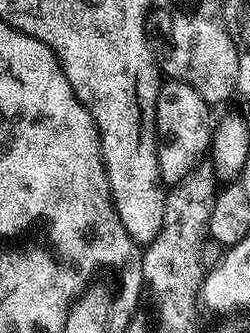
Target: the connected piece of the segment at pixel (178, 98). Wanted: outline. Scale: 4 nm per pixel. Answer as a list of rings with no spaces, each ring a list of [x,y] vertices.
[[[168,80],[161,83],[156,99],[156,130],[160,137],[156,153],[161,181],[165,185],[175,186],[182,182],[209,155],[212,147],[214,127],[213,109],[190,86],[181,80]]]

